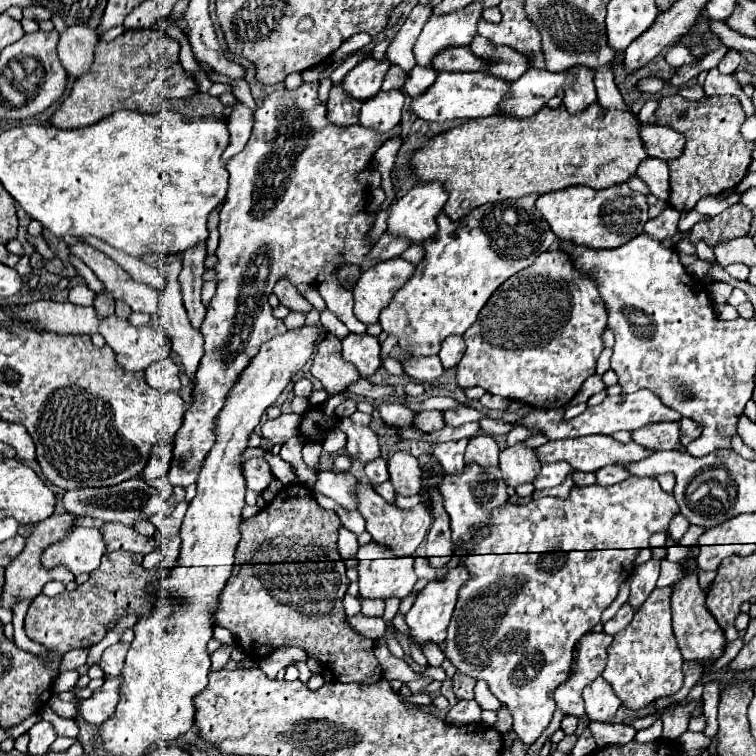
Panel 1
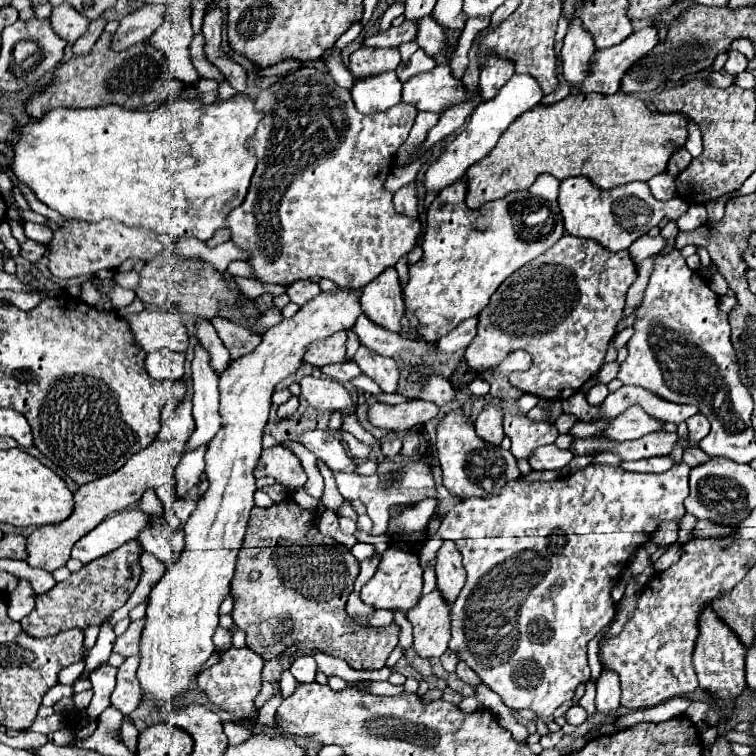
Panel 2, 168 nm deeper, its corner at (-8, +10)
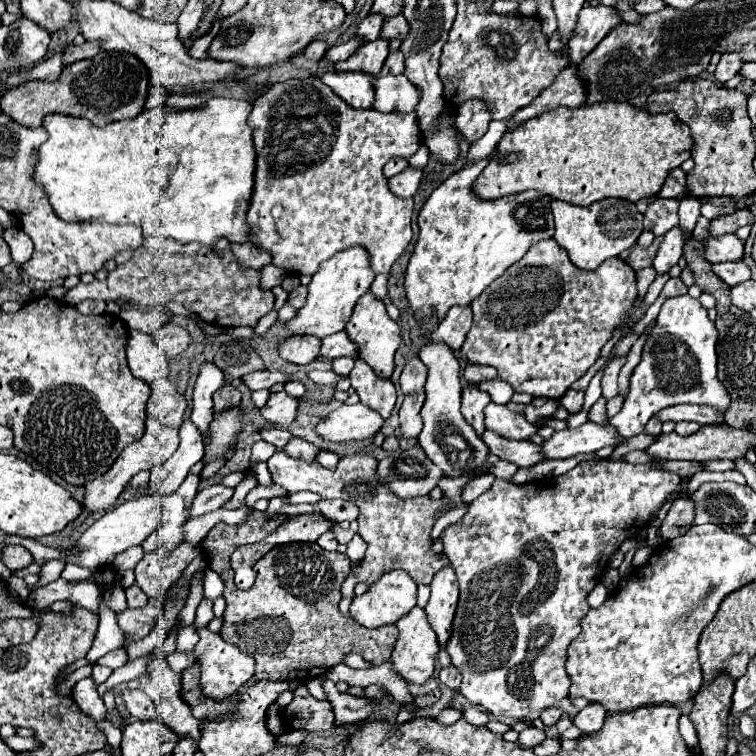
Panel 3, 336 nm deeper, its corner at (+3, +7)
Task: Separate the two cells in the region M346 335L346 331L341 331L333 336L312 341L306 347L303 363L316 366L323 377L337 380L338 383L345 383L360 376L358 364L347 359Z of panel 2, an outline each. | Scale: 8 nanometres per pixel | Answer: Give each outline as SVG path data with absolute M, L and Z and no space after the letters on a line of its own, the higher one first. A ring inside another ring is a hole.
M346 331L336 332L333 336L312 341L306 347L303 363L321 368L326 365L346 362Z
M347 360L346 362L326 365L319 368L323 377L329 377L330 379L337 380L338 383L345 383L356 376L360 376L361 371L358 364L353 360Z

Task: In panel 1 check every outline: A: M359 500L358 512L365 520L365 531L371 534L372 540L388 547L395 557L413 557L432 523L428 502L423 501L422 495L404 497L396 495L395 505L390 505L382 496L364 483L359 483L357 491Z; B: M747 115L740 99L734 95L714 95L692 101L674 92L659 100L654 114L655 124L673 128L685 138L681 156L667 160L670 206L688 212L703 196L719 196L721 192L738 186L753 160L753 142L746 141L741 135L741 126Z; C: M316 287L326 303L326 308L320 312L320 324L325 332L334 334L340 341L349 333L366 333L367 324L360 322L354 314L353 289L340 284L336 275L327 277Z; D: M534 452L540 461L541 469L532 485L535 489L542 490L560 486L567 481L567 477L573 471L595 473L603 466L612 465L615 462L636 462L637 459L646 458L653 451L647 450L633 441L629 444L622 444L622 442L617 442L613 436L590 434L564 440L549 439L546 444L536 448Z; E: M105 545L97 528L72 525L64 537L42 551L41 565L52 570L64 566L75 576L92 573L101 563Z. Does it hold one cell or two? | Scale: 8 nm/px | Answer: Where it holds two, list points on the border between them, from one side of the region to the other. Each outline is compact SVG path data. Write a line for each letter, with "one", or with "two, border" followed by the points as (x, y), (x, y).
A: two, border (422, 501), (411, 508), (401, 508), (395, 505)
B: one
C: two, border (326, 306), (338, 319), (350, 332)
D: two, border (541, 465), (564, 460), (573, 470)
E: one

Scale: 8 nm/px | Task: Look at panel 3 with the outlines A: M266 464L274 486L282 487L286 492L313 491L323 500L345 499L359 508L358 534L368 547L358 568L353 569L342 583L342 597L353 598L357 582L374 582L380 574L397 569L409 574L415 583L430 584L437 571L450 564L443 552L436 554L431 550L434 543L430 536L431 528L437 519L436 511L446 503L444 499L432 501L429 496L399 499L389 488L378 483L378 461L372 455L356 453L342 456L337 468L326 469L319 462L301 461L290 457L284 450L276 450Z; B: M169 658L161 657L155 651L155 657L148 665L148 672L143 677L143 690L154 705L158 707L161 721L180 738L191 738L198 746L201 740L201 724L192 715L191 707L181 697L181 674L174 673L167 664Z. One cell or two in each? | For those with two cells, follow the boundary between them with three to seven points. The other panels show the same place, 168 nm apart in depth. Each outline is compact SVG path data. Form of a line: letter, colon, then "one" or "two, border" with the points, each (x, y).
A: one
B: one

